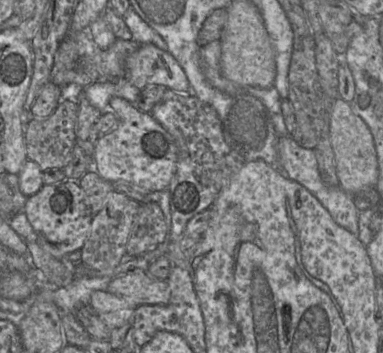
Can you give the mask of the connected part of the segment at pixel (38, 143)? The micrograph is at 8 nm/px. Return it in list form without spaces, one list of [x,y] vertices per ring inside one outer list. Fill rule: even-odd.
[[[63,99],[54,112],[46,118],[30,120],[24,128],[27,159],[35,162],[42,171],[63,169],[70,161],[76,145],[75,126],[78,107],[74,101]]]

